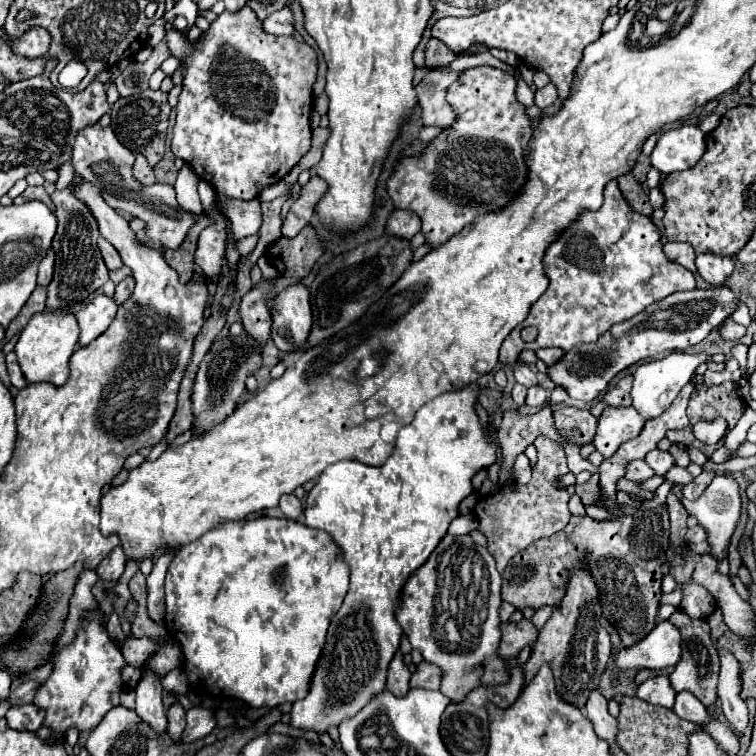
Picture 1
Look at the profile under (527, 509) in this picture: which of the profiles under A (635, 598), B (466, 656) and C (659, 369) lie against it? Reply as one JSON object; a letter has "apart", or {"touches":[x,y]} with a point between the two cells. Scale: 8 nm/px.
{"A":{"touches":[533,542]},"B":{"touches":[493,559]},"C":"apart"}

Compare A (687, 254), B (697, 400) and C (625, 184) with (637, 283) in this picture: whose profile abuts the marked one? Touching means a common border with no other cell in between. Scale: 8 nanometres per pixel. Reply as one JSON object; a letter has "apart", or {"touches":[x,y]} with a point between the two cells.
{"A":{"touches":[675,262]},"B":"apart","C":{"touches":[628,203]}}

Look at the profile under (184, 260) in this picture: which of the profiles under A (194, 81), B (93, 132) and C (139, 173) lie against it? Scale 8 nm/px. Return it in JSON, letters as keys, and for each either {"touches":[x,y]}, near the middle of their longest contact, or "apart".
{"A":{"touches":[199,234]},"B":{"touches":[184,239]},"C":"apart"}

